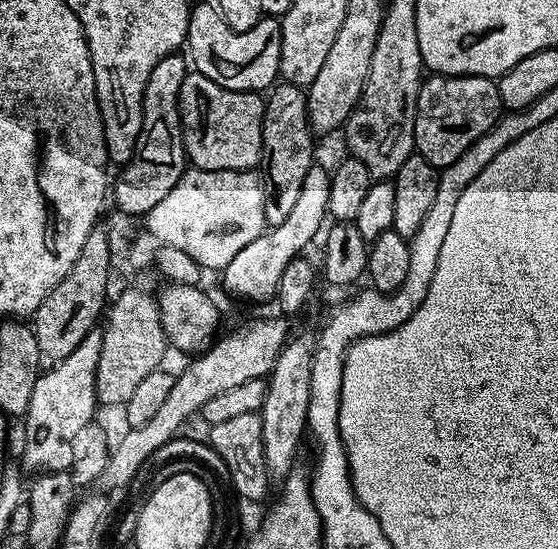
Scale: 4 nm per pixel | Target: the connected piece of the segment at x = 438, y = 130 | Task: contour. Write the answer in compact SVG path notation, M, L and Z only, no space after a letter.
M430 75L418 92L414 120L416 151L439 170L451 166L463 149L470 148L493 128L502 112L499 90L490 77Z

